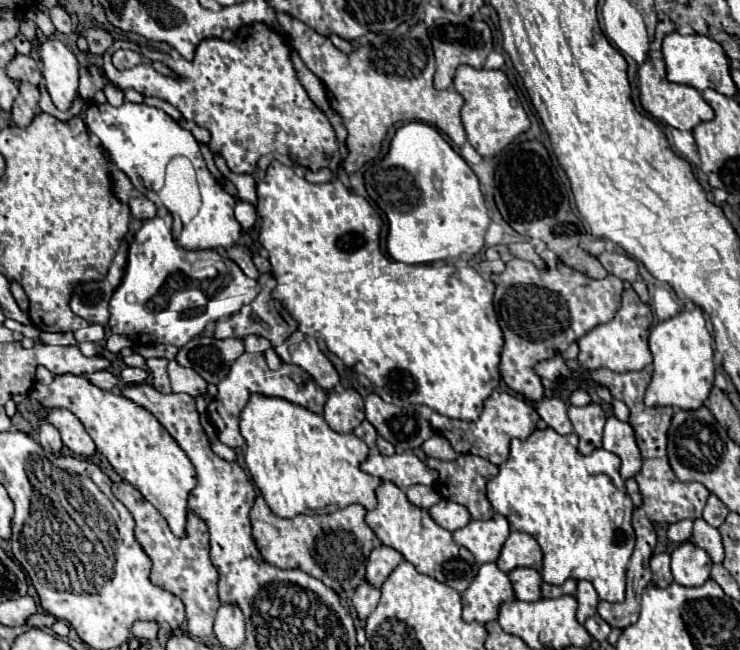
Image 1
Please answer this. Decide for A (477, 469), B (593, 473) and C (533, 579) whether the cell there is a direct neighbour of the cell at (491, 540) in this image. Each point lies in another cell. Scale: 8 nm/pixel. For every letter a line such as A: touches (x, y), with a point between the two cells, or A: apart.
A: touches (482, 519)
B: touches (505, 518)
C: apart

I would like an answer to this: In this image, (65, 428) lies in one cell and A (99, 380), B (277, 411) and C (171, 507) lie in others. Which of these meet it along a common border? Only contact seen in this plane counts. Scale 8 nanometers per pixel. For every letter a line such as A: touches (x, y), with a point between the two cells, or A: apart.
A: apart
B: apart
C: touches (80, 421)

